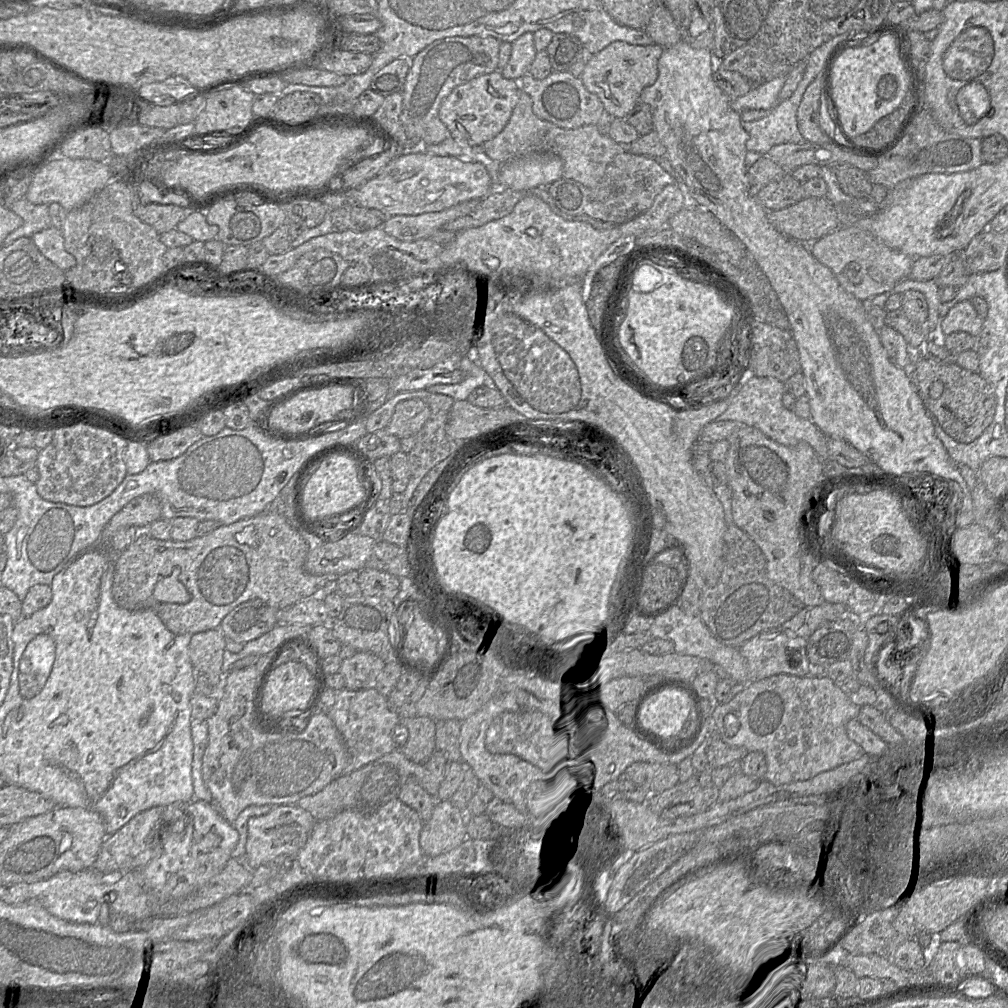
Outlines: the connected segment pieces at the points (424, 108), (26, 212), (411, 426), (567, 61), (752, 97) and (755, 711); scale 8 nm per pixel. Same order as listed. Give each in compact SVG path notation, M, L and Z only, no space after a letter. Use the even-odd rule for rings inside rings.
M448 37L434 41L410 59L411 67L402 90L401 122L407 136L416 142L416 148L436 145L451 137L439 118L441 102L457 86L477 76L497 71L500 42L494 37Z
M26 198L20 199L7 207L23 219L23 224L11 232L3 241L6 247L21 237L32 237L33 234L52 227L47 204L36 205Z
M421 399L401 401L395 407L386 429L390 434L402 439L415 436L430 416L430 407Z
M556 33L546 48L553 71L564 72L577 61L586 61L586 51L581 41L572 34Z
M786 76L776 77L766 83L752 87L744 96L731 101L731 108L738 113L746 110L771 110L779 104L779 93Z
M779 674L750 682L728 703L712 706L712 731L729 746L763 753L767 766L764 779L774 785L783 785L809 780L863 756L862 748L846 731L846 724L858 717L859 710L860 707L828 677Z

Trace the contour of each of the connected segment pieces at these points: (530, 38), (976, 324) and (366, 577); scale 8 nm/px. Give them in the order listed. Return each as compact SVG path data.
M531 32L522 34L512 43L512 53L501 74L506 79L520 80L529 71L535 56L534 35Z
M970 300L954 305L941 321L941 329L946 336L964 331L975 337L981 333L983 319L978 315Z
M372 568L360 571L359 585L361 594L382 600L394 600L400 591L398 577Z

